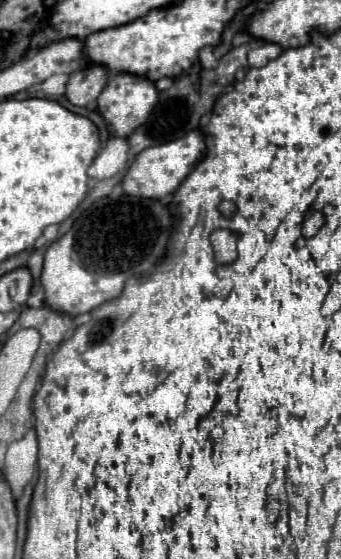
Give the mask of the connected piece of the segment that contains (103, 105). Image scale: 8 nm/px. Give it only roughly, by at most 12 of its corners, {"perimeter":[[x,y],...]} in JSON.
{"perimeter":[[117,74],[97,98],[107,130],[129,138],[151,114],[151,80]]}

